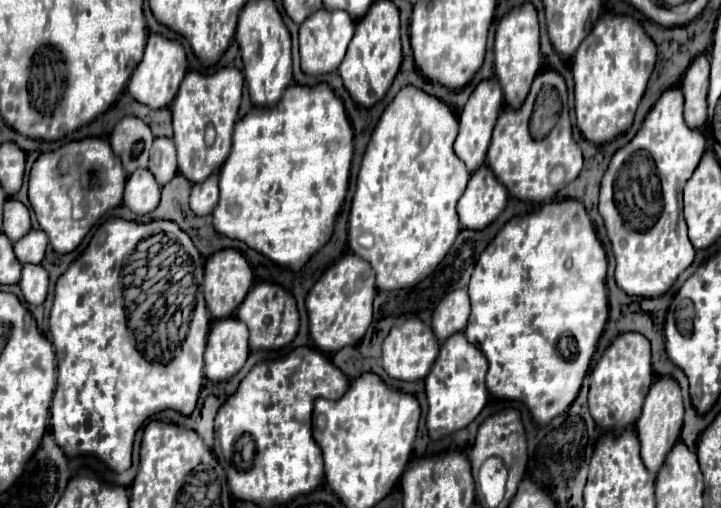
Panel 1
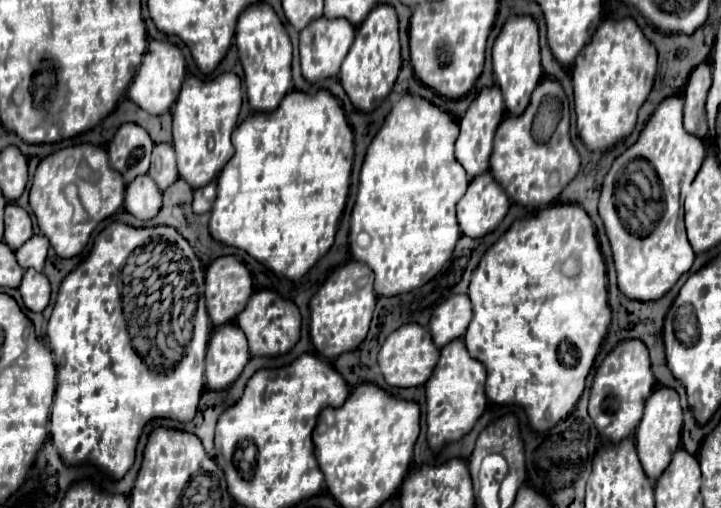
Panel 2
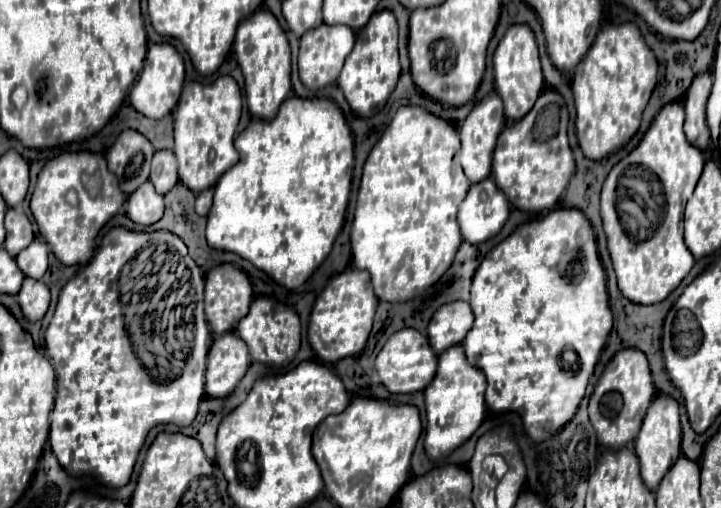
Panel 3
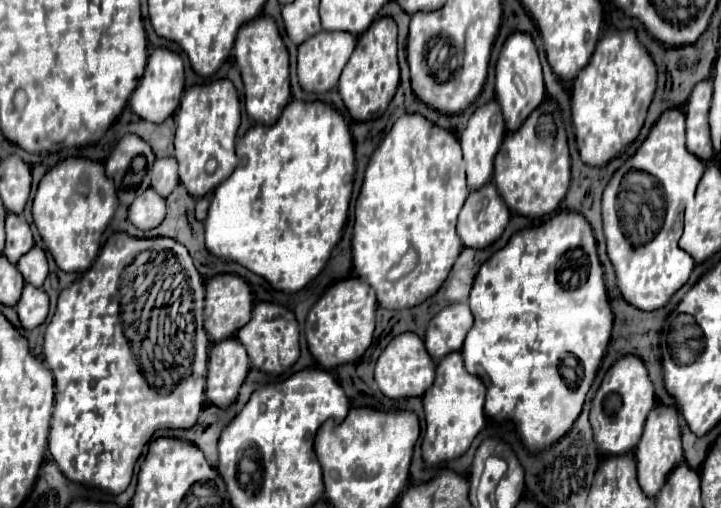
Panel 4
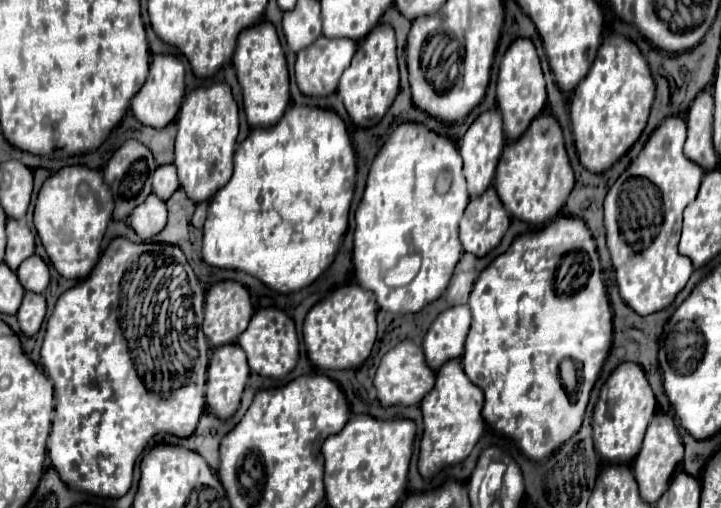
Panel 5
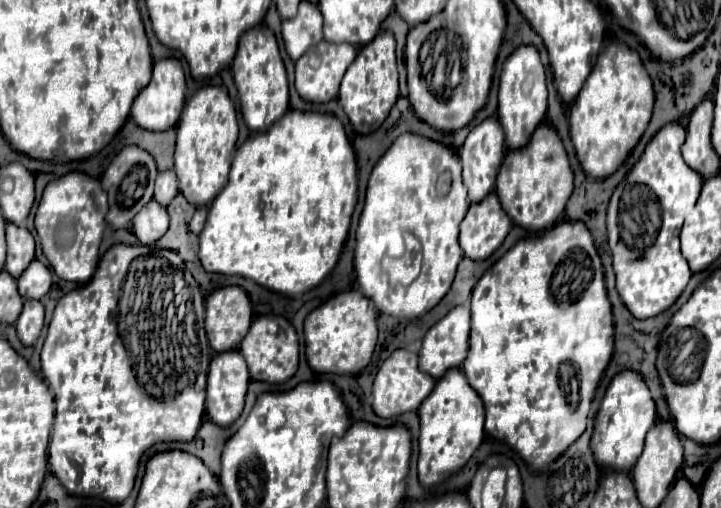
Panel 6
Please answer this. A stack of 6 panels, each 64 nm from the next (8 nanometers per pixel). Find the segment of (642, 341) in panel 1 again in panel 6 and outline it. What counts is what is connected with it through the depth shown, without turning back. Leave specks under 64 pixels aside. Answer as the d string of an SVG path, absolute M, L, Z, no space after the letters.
M628 370L618 372L610 382L610 386L606 388L602 406L594 418L594 434L590 446L596 456L596 462L602 468L630 472L638 456L642 454L644 436L654 424L654 420L656 420L656 404L644 380L640 380L636 372L628 372Z

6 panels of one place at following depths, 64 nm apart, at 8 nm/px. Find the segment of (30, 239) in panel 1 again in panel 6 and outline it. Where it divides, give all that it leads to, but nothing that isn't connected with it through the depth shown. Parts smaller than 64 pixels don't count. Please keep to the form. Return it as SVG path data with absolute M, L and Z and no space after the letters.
M32 260L32 264L28 264L28 268L18 278L18 290L22 298L40 300L50 290L50 278L50 270L40 260Z

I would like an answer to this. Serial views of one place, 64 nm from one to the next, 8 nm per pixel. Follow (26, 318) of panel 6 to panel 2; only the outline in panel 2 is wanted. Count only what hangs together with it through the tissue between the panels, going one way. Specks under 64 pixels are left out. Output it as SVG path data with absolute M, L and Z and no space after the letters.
M28 268L24 272L24 278L22 278L22 284L20 284L18 290L22 294L26 308L30 308L34 312L42 312L48 306L50 282L48 282L46 274L32 272L32 268Z

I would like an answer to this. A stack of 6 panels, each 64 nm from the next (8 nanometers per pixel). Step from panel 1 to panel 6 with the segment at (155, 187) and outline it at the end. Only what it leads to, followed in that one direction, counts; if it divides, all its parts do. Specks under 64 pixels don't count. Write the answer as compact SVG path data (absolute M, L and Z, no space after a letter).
M152 198L132 220L132 232L142 244L154 244L168 230L168 212Z

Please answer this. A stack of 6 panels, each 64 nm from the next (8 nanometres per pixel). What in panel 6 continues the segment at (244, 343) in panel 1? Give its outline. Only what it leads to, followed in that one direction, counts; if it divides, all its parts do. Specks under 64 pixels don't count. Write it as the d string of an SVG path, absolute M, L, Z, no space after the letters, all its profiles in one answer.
M238 350L214 354L208 370L208 418L220 426L230 426L244 408L248 382L248 368Z

